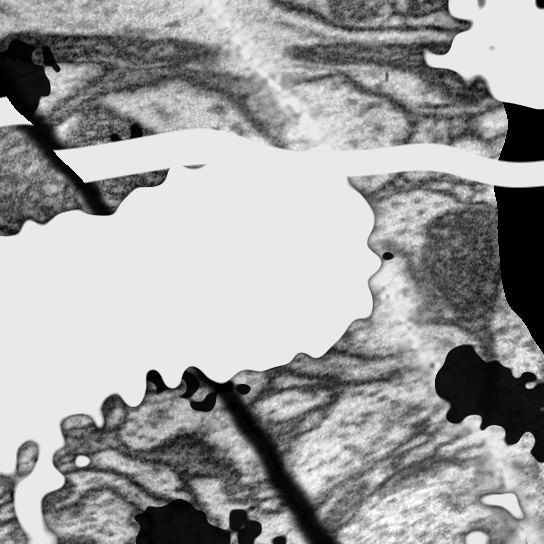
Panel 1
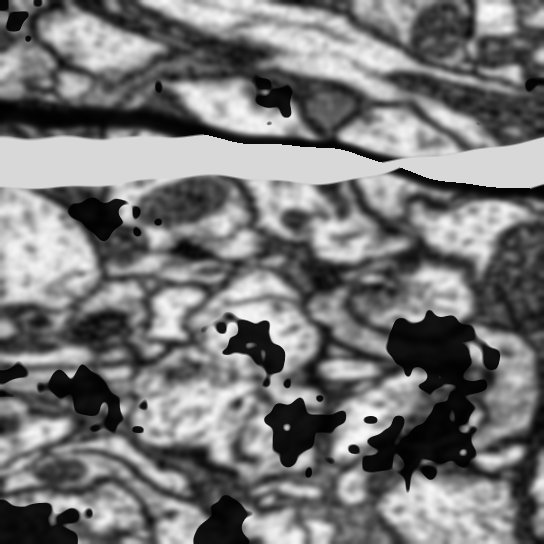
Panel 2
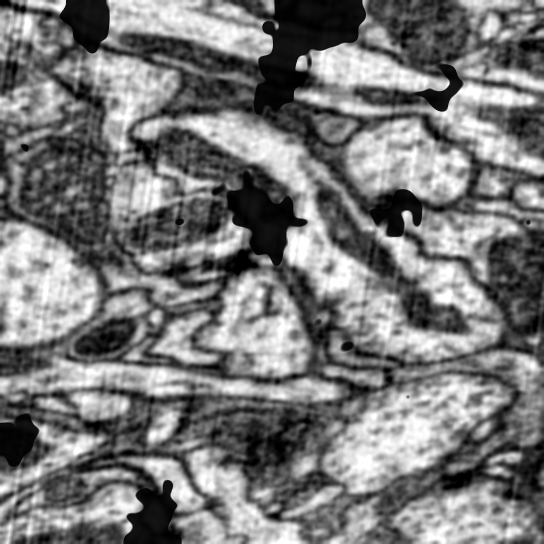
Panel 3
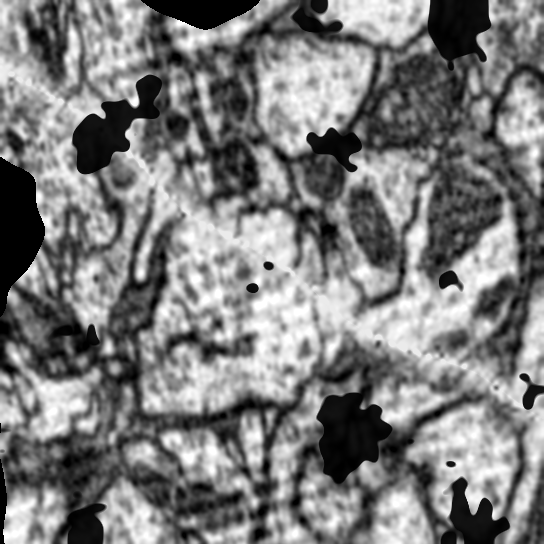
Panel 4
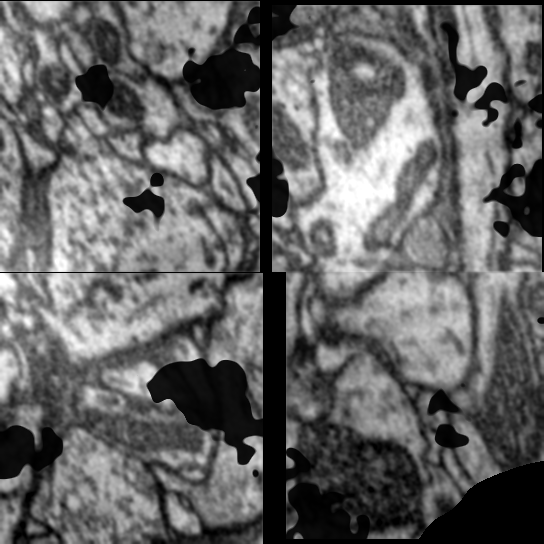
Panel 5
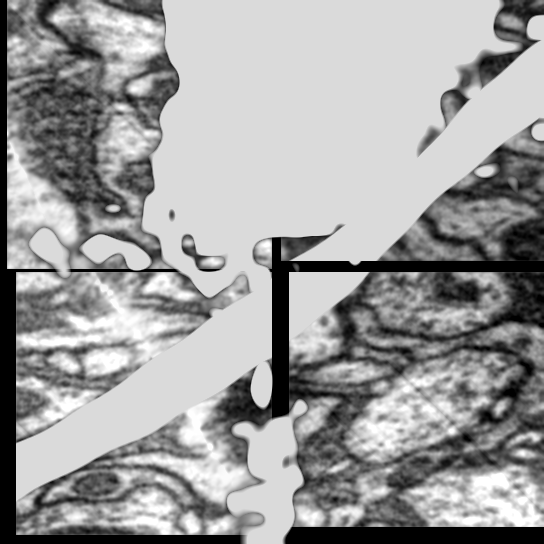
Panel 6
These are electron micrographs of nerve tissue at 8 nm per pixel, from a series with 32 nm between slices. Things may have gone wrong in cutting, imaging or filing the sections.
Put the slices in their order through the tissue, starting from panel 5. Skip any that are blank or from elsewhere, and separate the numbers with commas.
5, 4, 2, 1, 6, 3

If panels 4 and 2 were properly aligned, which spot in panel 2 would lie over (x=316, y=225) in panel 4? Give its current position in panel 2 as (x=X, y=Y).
(x=169, y=263)

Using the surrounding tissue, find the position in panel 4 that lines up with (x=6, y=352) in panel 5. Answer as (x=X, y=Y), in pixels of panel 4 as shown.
(x=77, y=388)

